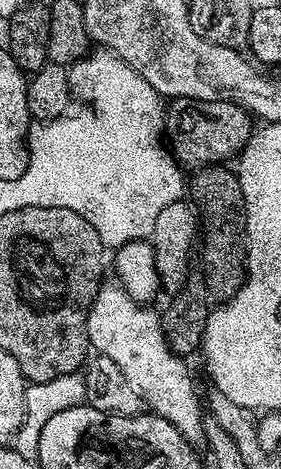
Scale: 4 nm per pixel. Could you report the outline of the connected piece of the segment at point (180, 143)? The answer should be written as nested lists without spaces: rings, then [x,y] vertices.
[[[174,99],[165,113],[164,135],[178,161],[211,152],[215,157],[229,156],[234,149],[245,147],[254,135],[254,117],[236,100]]]

